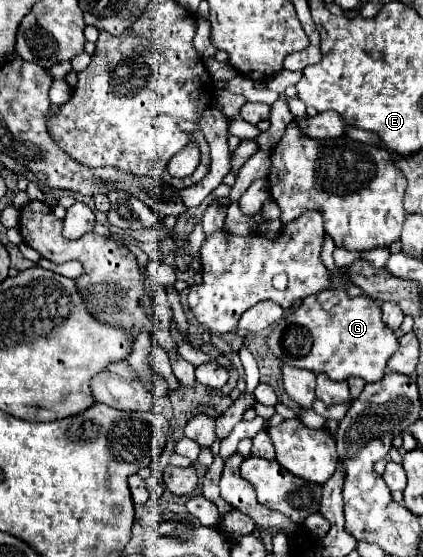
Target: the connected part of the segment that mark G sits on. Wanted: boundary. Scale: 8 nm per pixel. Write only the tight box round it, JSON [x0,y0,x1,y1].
[265,289,399,383]

